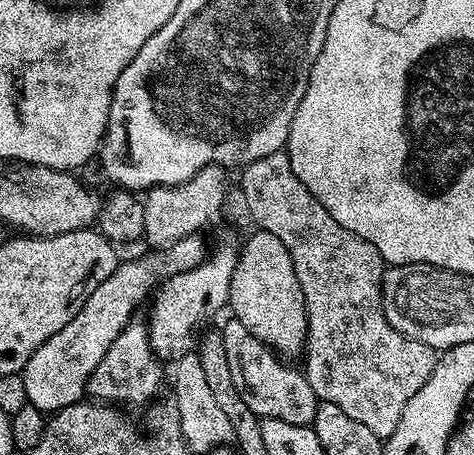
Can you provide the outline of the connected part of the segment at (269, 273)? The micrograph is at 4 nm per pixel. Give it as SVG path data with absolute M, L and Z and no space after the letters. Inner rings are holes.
M256 229L249 237L243 238L240 247L238 267L234 267L234 279L230 279L230 295L227 308L232 309L231 316L254 335L263 345L267 345L273 353L285 358L299 358L304 351L304 340L308 338L308 316L304 306L302 287L298 283L298 275L294 275L294 263L290 259L290 251L282 244L278 235L270 235L270 231Z

